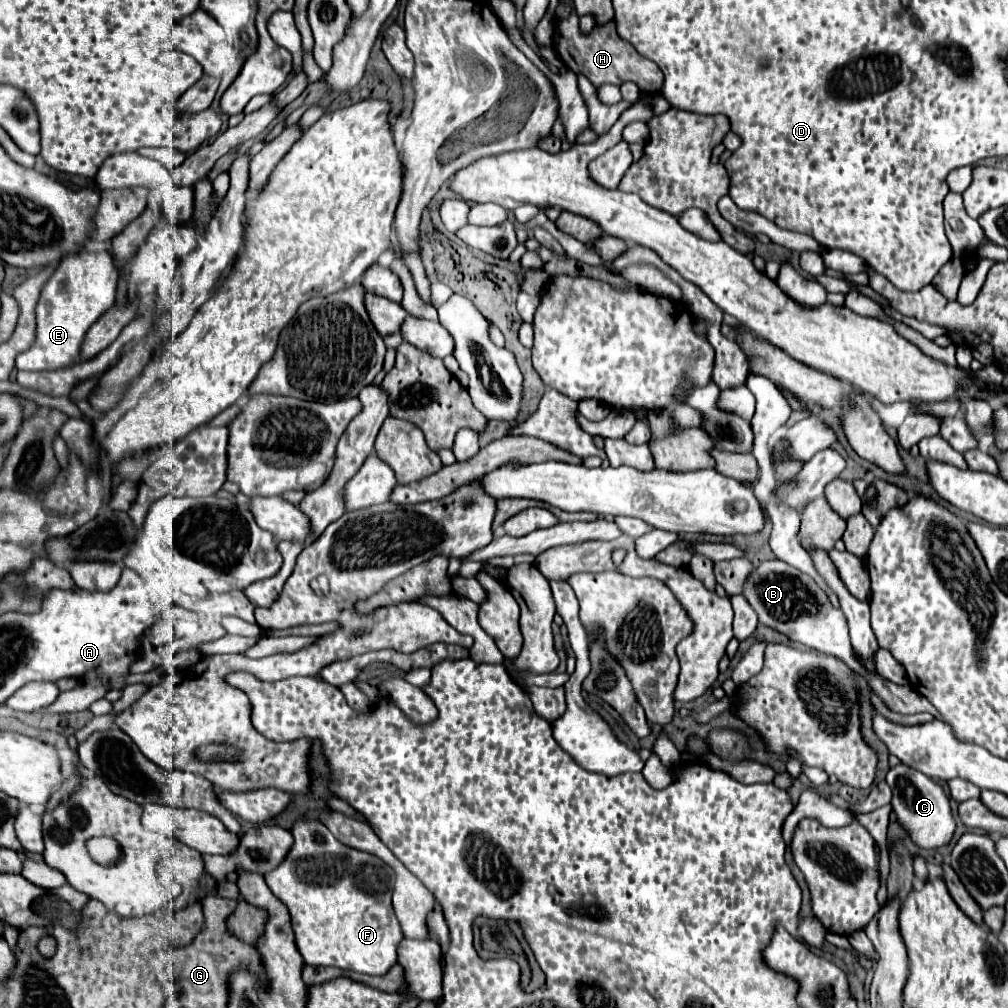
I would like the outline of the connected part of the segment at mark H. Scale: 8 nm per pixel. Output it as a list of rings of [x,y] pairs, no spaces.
[[[572,11],[572,15],[564,21],[556,21],[556,33],[554,33],[554,47],[560,55],[560,59],[574,71],[574,73],[580,73],[584,77],[588,77],[592,81],[594,87],[600,87],[600,85],[606,85],[606,83],[612,83],[612,85],[622,85],[626,81],[632,81],[640,87],[642,93],[652,93],[652,87],[654,87],[654,93],[660,91],[662,83],[664,83],[664,75],[660,71],[660,67],[642,57],[628,41],[620,39],[618,33],[616,33],[616,27],[614,27],[614,21],[602,25],[602,27],[594,27],[592,33],[588,35],[582,35],[580,29],[578,29],[578,15],[576,11]]]

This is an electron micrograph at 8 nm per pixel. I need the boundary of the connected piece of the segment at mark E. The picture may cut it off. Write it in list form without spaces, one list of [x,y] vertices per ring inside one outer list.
[[[80,251],[80,255],[66,257],[40,293],[36,305],[36,341],[16,357],[16,369],[48,371],[72,365],[80,355],[80,345],[90,325],[114,305],[116,283],[118,269],[110,251]]]

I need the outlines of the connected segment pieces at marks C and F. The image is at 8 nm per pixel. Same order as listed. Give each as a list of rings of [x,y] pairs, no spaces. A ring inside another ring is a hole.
[[[900,763],[888,771],[886,783],[892,787],[890,805],[896,815],[896,821],[908,833],[908,837],[914,845],[918,845],[920,849],[938,849],[952,841],[956,823],[950,813],[948,795],[936,781],[932,781],[924,773],[918,773],[916,769],[910,769],[908,765]]]
[[[298,819],[292,825],[294,843],[284,861],[264,873],[270,891],[288,907],[292,917],[292,931],[296,947],[308,965],[336,965],[366,975],[384,975],[396,965],[396,947],[402,941],[402,931],[392,911],[394,869],[374,857],[340,843],[324,823],[316,819]]]

